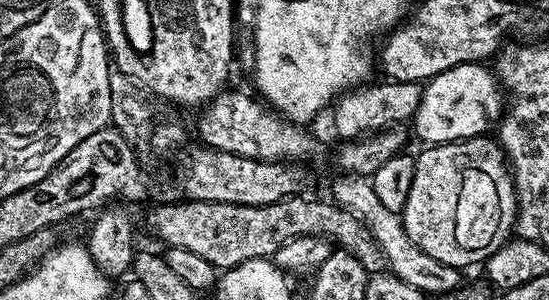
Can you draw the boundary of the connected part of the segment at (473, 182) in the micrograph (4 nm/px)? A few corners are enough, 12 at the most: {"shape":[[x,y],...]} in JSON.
{"shape":[[485,134],[422,149],[400,213],[436,262],[481,265],[520,211]]}

